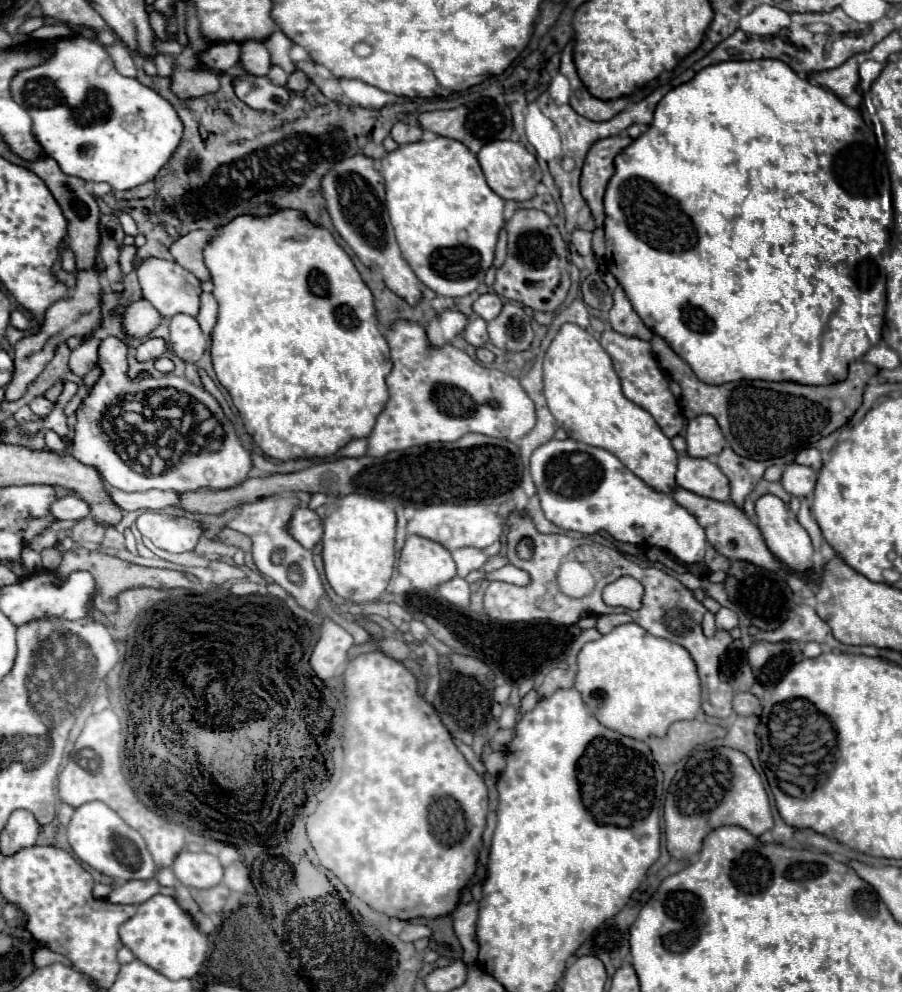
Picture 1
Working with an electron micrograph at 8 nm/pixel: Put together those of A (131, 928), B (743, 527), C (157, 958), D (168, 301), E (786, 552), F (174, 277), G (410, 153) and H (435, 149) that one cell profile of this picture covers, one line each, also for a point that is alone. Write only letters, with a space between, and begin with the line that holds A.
A C
B
D F
E
G H

